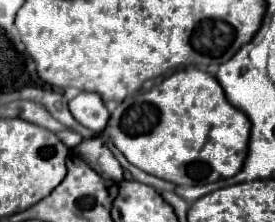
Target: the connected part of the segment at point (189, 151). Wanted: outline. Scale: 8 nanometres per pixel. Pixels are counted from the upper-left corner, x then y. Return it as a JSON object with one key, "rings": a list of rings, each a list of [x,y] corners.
{"rings":[[[197,68],[171,74],[145,94],[127,96],[111,114],[105,136],[141,170],[173,184],[205,184],[235,176],[245,158],[251,122],[233,108],[219,82]]]}

